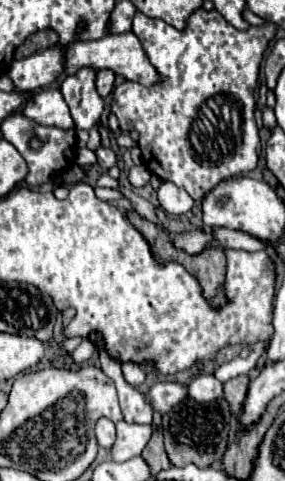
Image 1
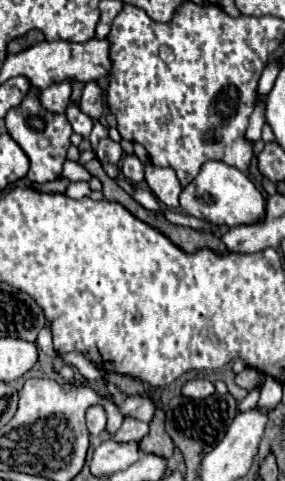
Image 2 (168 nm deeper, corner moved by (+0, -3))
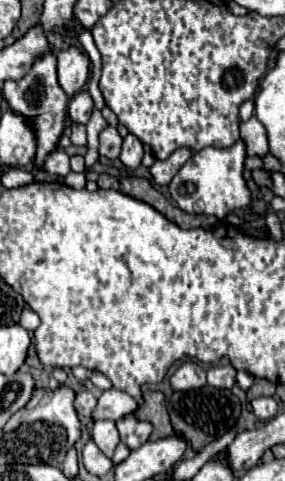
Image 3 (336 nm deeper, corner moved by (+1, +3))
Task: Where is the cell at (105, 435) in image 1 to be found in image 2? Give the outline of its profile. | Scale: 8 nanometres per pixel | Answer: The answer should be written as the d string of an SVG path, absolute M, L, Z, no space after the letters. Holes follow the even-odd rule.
M100 404L96 406L90 406L86 410L86 426L88 426L88 432L98 436L104 432L104 426L106 426L106 412Z

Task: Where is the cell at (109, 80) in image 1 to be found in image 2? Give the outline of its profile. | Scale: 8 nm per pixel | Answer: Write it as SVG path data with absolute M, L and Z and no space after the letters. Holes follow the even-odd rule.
M88 82L82 90L82 98L80 98L80 110L84 114L88 114L92 120L98 120L102 116L104 104L102 104L102 90L96 82Z

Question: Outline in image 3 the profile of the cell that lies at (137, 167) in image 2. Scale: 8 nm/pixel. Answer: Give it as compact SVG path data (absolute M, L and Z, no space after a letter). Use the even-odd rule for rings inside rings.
M129 134L125 140L123 140L123 150L121 150L121 162L127 166L127 168L137 168L141 164L141 158L143 158L143 144L137 136Z

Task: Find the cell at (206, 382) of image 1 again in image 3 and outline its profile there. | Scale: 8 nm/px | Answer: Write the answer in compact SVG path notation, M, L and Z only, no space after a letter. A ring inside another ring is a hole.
M185 362L181 364L175 374L171 376L171 386L173 390L195 390L207 384L207 372L195 362Z

